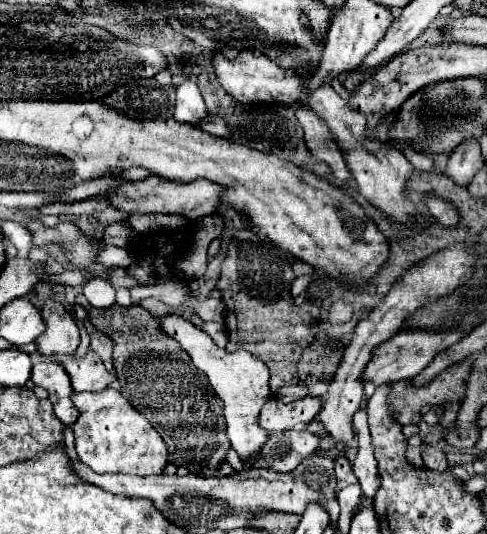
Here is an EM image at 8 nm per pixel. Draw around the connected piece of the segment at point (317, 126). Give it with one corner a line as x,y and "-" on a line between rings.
303,101
295,103
295,117
305,129
305,145
309,147
311,155
329,163
333,169
333,175
341,183
349,185
351,173
349,173
349,169
343,161
343,155
337,149
337,143
333,141
327,125
321,121
321,117
317,117
317,113
313,113
313,109
309,105
303,105

